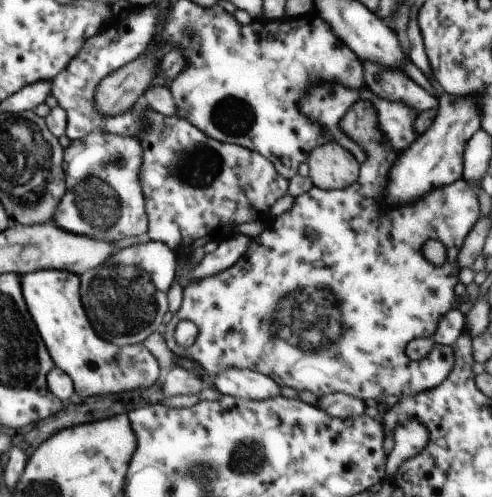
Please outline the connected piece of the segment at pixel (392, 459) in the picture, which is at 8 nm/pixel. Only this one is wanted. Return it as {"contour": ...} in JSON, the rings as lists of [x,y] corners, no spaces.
{"contour":[[[412,418],[410,423],[408,420],[404,420],[404,423],[406,424],[394,428],[395,444],[386,463],[387,480],[392,480],[402,463],[424,450],[430,440],[426,426],[420,424],[416,418]]]}

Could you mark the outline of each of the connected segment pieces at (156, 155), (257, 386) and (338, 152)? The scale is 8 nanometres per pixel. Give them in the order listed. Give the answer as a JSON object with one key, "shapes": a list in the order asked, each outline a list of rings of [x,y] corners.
{"shapes":[[[[146,96],[139,98],[135,109],[144,114],[144,128],[137,139],[142,146],[139,177],[148,214],[150,240],[165,242],[172,250],[177,250],[180,246],[196,249],[207,242],[221,243],[234,236],[237,226],[244,222],[269,222],[272,204],[286,195],[289,187],[289,180],[276,172],[271,160],[249,148],[210,138],[202,130],[192,126],[191,122],[177,115],[165,117],[151,109]]],[[[228,368],[211,378],[211,384],[224,396],[244,400],[268,400],[282,395],[275,380],[248,369]]],[[[334,141],[313,148],[307,164],[310,180],[322,190],[342,190],[359,177],[356,157]]]]}

